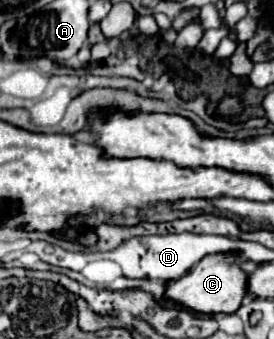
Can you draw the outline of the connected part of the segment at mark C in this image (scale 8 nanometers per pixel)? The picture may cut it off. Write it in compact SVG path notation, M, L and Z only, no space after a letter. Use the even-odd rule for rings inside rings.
M210 254L198 262L186 276L168 282L166 298L180 302L202 314L232 314L242 306L242 300L248 296L248 272L242 270L238 254Z

